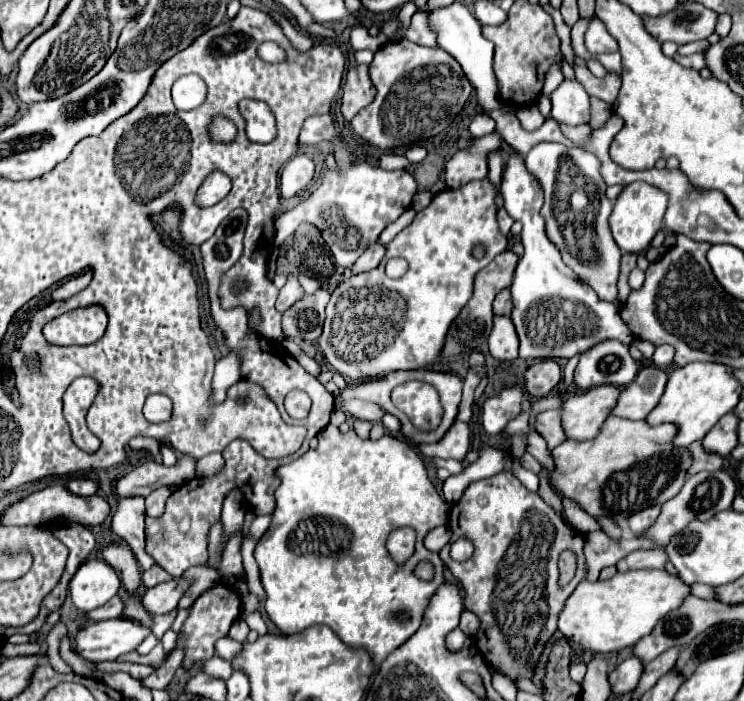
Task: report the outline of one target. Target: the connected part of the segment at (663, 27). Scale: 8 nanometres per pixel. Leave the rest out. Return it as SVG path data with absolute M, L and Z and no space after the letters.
M696 1L680 3L674 11L664 13L660 17L648 17L648 15L642 17L646 31L654 39L658 39L660 43L672 41L676 45L708 39L714 33L716 19L718 19L716 11L706 9Z

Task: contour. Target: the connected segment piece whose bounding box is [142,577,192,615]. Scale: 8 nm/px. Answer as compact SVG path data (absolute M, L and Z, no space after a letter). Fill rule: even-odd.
M184 577L170 579L166 583L158 583L152 589L146 589L142 601L150 613L162 615L162 613L168 613L178 607L178 601L182 599L182 595L188 591L190 585L192 585L192 581L188 581Z

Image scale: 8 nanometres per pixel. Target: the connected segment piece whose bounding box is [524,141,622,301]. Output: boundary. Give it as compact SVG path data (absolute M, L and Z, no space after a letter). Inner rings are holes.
M544 141L530 149L530 153L524 157L524 163L544 189L544 207L540 213L546 221L548 239L558 247L564 263L584 283L588 283L600 299L616 301L622 253L608 227L612 201L606 199L606 183L600 175L600 159L580 147Z

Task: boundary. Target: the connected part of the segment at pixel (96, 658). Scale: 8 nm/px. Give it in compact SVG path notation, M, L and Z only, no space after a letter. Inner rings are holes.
M114 617L86 625L76 637L76 653L92 663L114 661L134 651L152 631L130 617Z

